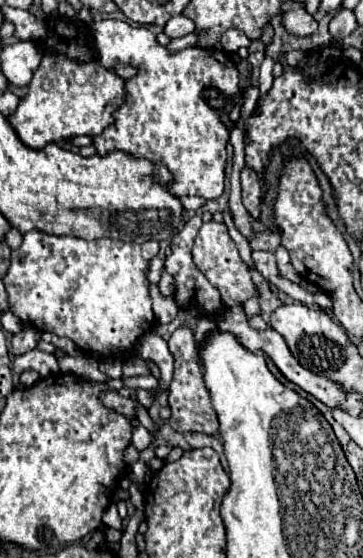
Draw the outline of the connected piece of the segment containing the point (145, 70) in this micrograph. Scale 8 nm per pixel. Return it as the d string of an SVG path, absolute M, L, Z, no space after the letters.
M102 20L102 22L96 22L94 26L92 26L92 34L94 34L94 42L96 42L96 52L98 52L98 62L104 66L104 68L112 68L114 64L118 64L118 62L130 62L130 64L134 64L134 66L138 66L138 76L136 78L132 78L132 80L126 80L126 100L124 100L124 104L116 110L116 116L114 116L114 122L100 134L100 136L94 136L94 148L98 150L98 154L108 154L108 152L112 152L114 148L116 150L122 150L122 152L128 152L128 154L132 154L132 156L142 156L142 158L148 158L148 160L152 160L152 162L158 162L158 164L164 164L172 174L174 174L174 182L172 182L172 186L170 186L170 190L176 194L176 196L200 196L200 198L206 198L206 200L216 200L216 198L220 198L222 196L222 192L224 192L224 166L226 166L226 144L228 144L228 140L230 140L230 128L222 122L222 114L220 114L220 110L218 108L214 108L208 100L206 100L206 96L204 96L204 90L206 88L212 88L212 90L216 90L224 100L228 100L228 102L234 102L234 104L238 104L240 100L242 100L242 90L238 88L238 70L236 70L236 66L234 66L234 62L232 62L232 58L230 58L230 54L228 52L224 52L224 50L220 50L220 48L200 48L200 46L196 46L196 48L186 48L186 50L182 50L182 52L170 52L166 46L162 46L162 44L158 44L158 40L156 40L156 34L154 32L150 32L148 28L144 28L144 26L140 26L140 28L134 28L134 26L130 26L128 22L122 22L122 20Z

